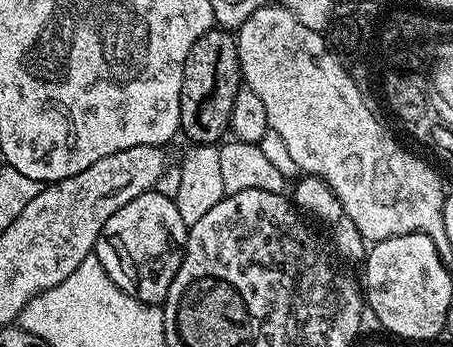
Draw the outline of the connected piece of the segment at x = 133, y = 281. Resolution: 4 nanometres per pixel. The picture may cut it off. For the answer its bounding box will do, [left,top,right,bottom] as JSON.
[93,191,188,305]

